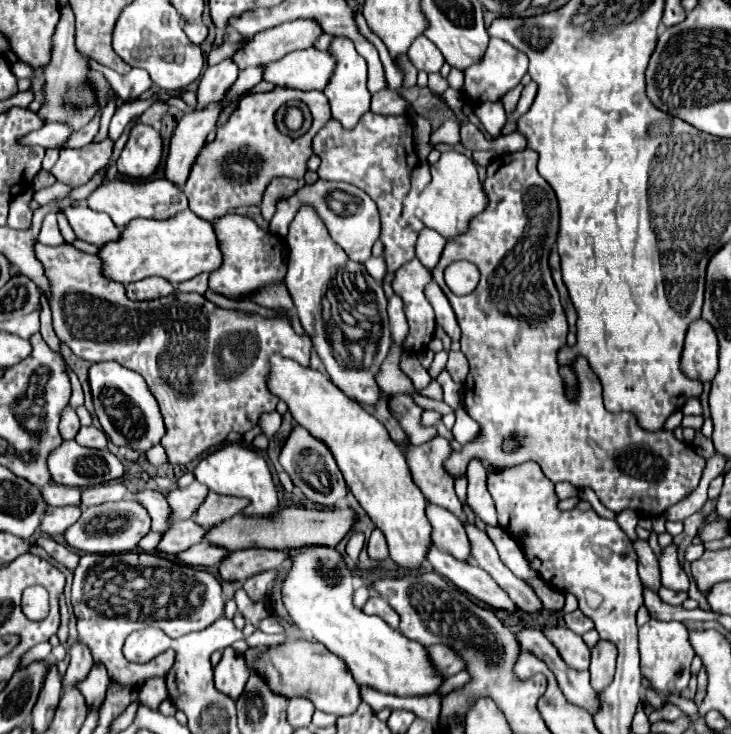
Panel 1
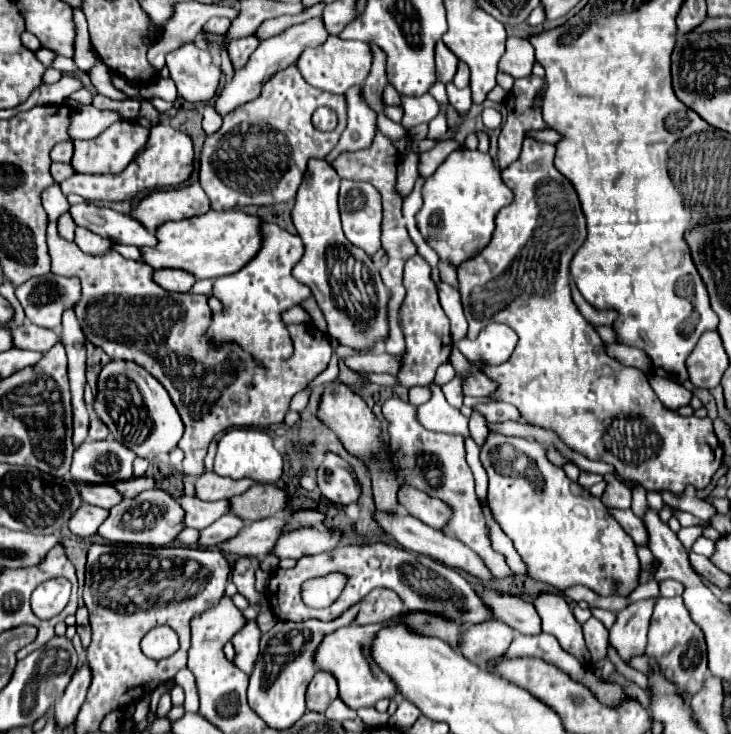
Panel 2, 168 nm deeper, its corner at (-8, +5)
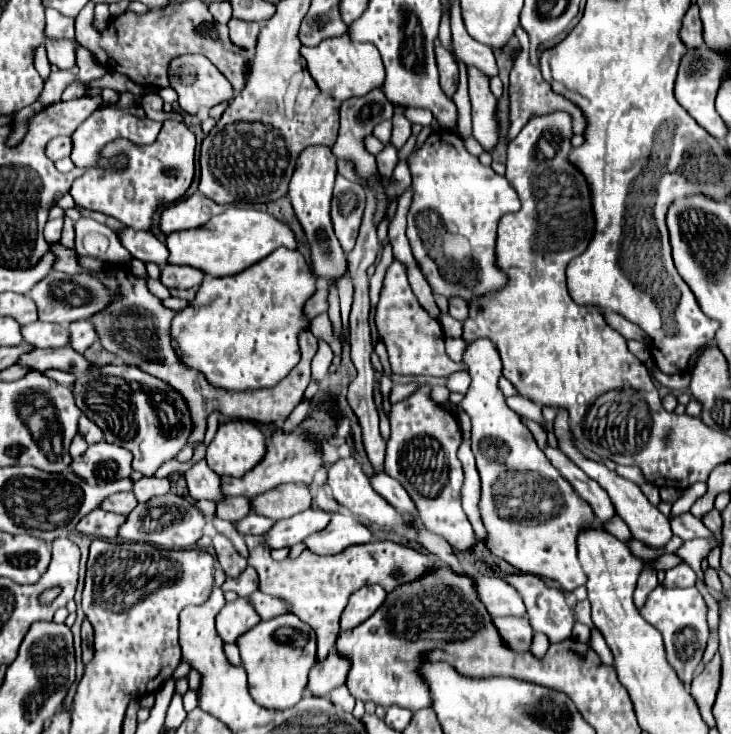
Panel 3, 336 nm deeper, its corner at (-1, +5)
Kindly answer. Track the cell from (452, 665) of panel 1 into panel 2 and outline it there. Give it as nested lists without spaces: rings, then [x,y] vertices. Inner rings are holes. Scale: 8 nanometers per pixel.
[[[488,620],[484,624],[466,626],[456,644],[456,650],[476,666],[484,668],[488,660],[498,658],[506,652],[512,638],[514,632],[510,626],[500,620]]]

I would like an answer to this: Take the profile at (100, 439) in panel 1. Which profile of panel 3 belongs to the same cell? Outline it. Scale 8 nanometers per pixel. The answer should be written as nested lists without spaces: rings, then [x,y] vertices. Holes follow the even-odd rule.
[[[83,416],[83,418],[79,420],[79,432],[81,432],[81,436],[87,440],[87,444],[95,444],[95,442],[103,440],[101,428],[99,428],[97,424],[93,424],[87,416]]]

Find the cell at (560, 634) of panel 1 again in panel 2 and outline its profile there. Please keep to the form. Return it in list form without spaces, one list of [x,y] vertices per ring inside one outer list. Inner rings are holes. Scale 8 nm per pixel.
[[[540,594],[534,600],[538,616],[542,618],[542,630],[556,636],[560,646],[570,652],[582,666],[590,666],[590,650],[584,642],[582,626],[576,622],[564,596]]]

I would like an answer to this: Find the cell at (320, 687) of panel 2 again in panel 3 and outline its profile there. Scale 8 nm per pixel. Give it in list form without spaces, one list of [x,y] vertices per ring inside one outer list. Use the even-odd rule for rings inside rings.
[[[333,650],[325,662],[317,662],[309,672],[309,692],[313,696],[329,696],[329,692],[341,684],[345,684],[351,662],[337,650]]]

